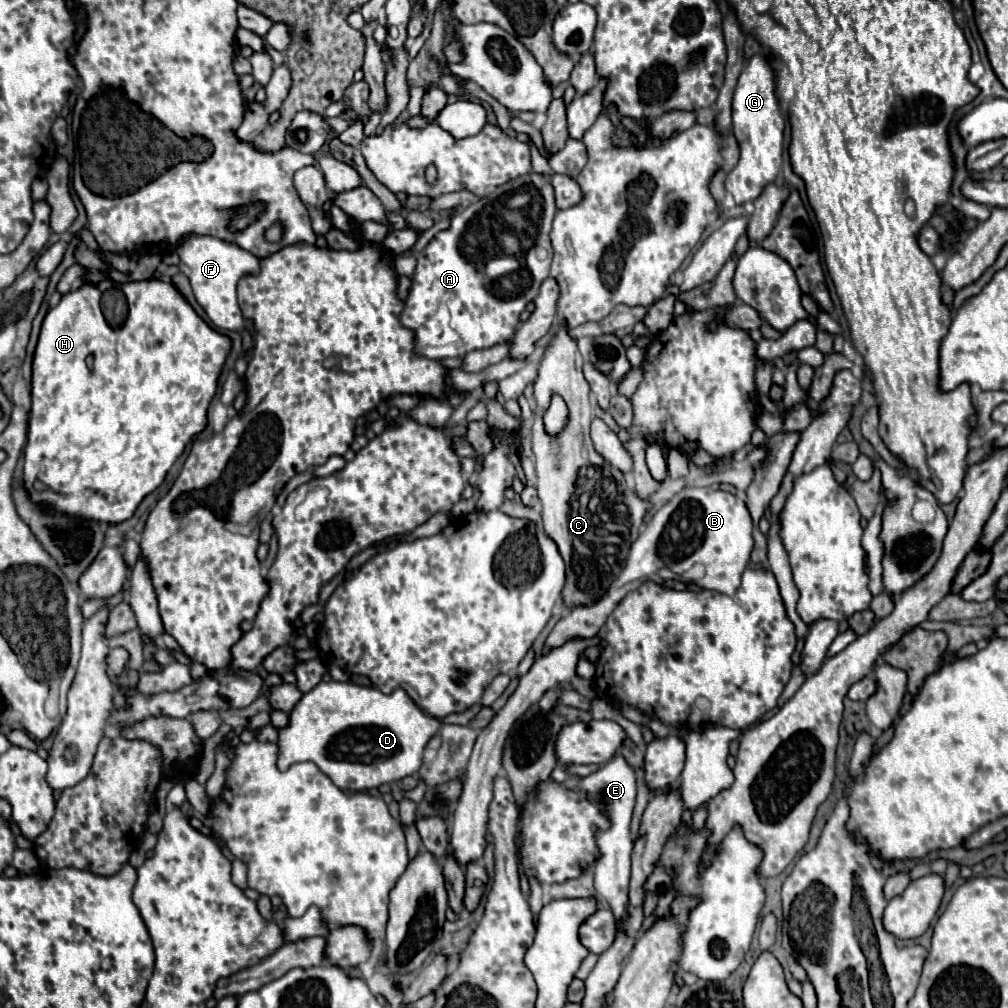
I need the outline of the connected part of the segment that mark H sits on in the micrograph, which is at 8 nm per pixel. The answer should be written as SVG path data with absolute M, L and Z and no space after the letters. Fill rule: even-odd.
M150 278L150 280L142 280L142 282L126 282L120 288L124 288L124 296L110 279L98 284L88 282L88 284L82 284L80 288L64 294L60 298L60 302L48 310L48 314L42 322L42 330L40 330L40 338L38 338L34 362L32 362L32 408L30 408L30 420L28 420L28 446L24 450L24 486L28 486L28 490L32 490L32 498L36 498L36 502L48 502L48 506L52 504L54 510L64 510L64 514L80 514L80 518L96 518L96 520L108 522L108 524L128 520L134 514L134 510L138 508L138 504L142 502L142 498L148 496L154 488L158 488L162 484L162 480L166 478L166 472L172 468L172 464L184 452L186 444L192 442L192 438L206 428L206 410L208 410L210 400L216 394L218 376L220 376L226 356L232 348L232 340L228 336L216 332L214 328L210 328L196 314L196 310L188 304L184 294L174 284ZM88 356L92 356L92 360L94 360L92 368L86 364Z

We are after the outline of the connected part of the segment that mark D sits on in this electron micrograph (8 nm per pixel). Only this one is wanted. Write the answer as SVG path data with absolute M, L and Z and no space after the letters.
M320 682L314 690L302 696L290 712L290 724L280 730L278 766L280 770L286 770L296 762L314 762L342 790L370 790L416 774L422 766L422 752L440 726L440 720L426 714L404 690L382 694L378 688L356 686L350 682Z

